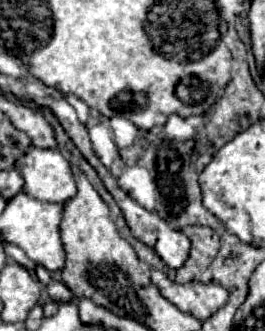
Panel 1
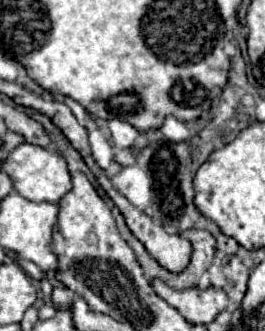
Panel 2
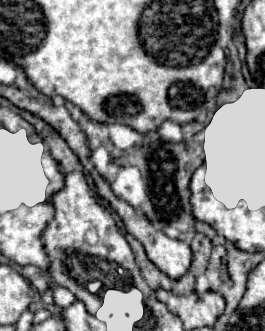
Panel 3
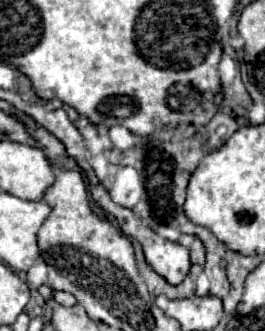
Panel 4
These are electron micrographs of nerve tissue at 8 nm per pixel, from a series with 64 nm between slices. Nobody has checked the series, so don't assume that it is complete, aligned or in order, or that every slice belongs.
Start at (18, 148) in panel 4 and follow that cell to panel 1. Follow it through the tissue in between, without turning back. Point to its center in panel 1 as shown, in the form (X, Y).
(48, 178)

